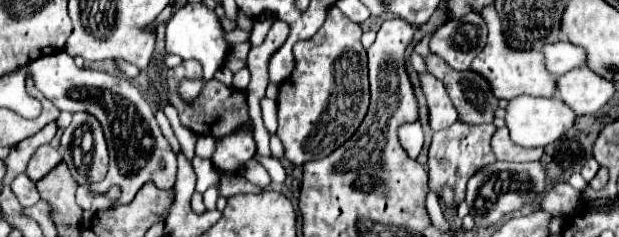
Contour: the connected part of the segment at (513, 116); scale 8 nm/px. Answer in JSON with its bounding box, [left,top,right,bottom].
[505,95,575,147]

